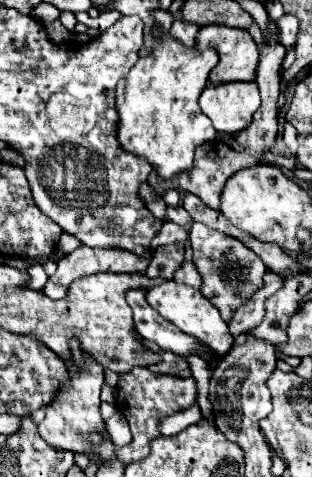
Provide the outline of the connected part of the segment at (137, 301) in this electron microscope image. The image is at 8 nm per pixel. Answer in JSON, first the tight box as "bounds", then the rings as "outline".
{"bounds":[126,290,196,356],"outline":[[[130,290],[126,294],[126,300],[134,310],[136,330],[142,334],[142,338],[152,340],[162,350],[172,350],[180,356],[188,356],[188,350],[192,350],[196,342],[192,342],[188,334],[182,334],[180,328],[172,326],[172,322],[160,318],[160,314],[156,314],[156,310],[148,306],[144,292],[146,290]]]}

